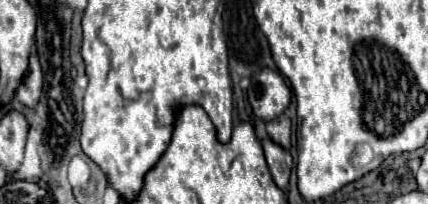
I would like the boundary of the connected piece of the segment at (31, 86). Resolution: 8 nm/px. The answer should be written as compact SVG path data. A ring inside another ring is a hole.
M31 53L29 69L17 89L17 99L27 107L35 107L39 101L39 95L41 95L41 85L43 85L43 73L41 73L41 65L39 65L39 55Z

